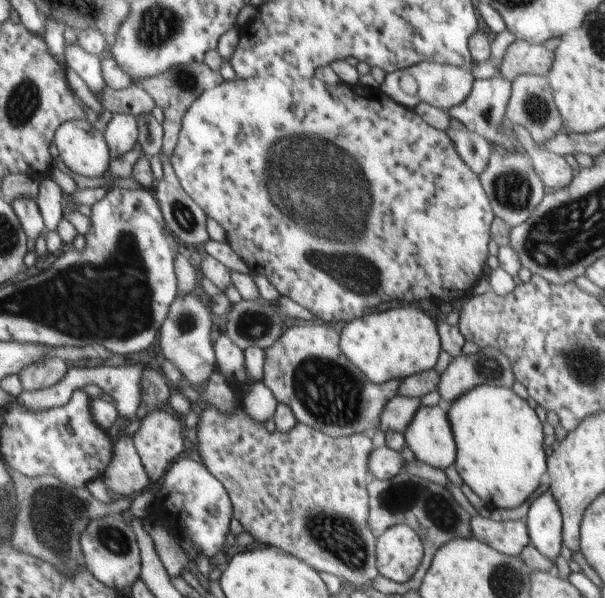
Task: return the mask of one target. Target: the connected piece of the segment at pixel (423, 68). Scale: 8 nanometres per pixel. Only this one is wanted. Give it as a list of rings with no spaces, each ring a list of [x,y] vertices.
[[[424,61],[402,70],[387,73],[379,89],[407,109],[414,110],[418,103],[426,103],[440,110],[448,111],[466,100],[475,80],[472,75],[472,65],[459,67]]]

